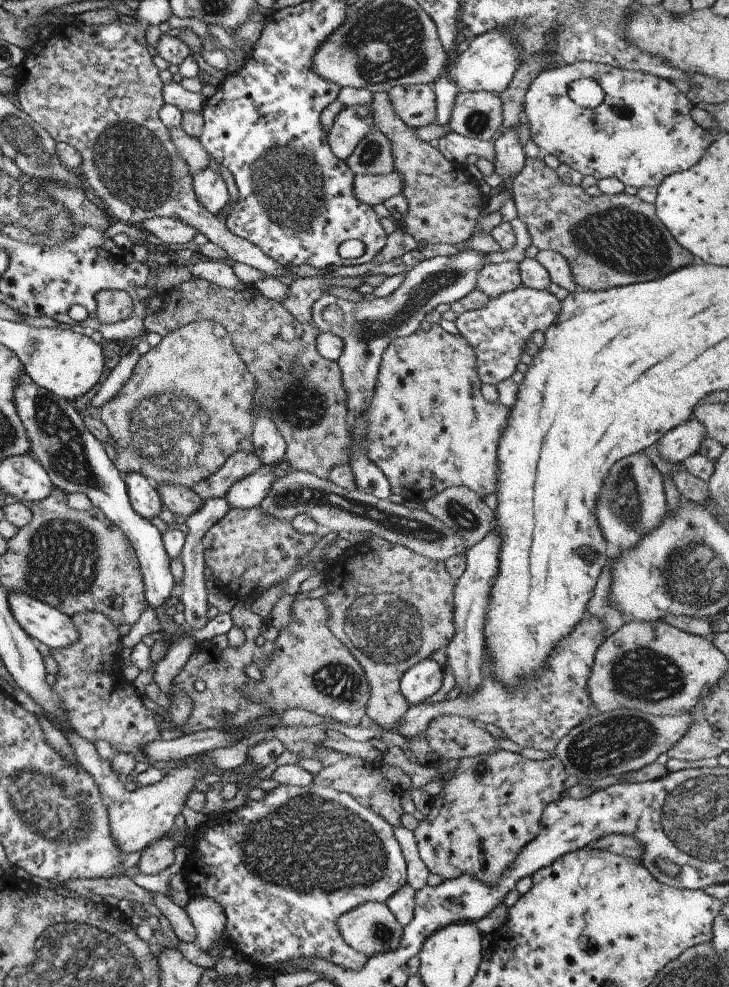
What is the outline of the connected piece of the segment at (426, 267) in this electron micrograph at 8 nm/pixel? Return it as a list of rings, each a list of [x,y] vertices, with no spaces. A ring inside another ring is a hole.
[[[462,250],[453,256],[434,256],[424,259],[416,266],[404,273],[403,282],[397,286],[392,293],[385,297],[375,297],[373,300],[363,300],[363,302],[348,302],[341,298],[336,298],[330,294],[322,294],[310,308],[312,322],[320,329],[321,333],[331,333],[338,336],[343,341],[341,356],[336,360],[340,370],[341,384],[346,394],[346,411],[348,412],[347,421],[349,434],[353,440],[353,446],[349,450],[349,468],[355,478],[355,488],[362,490],[365,494],[370,494],[379,500],[389,498],[391,489],[385,475],[371,460],[365,458],[365,452],[361,450],[361,438],[365,436],[365,418],[363,411],[367,410],[371,398],[373,398],[373,389],[375,388],[375,379],[380,363],[381,353],[391,340],[397,337],[409,336],[411,332],[419,329],[419,322],[425,318],[425,315],[431,312],[437,304],[450,304],[463,298],[475,289],[475,276],[477,272],[485,266],[485,254],[477,250]]]

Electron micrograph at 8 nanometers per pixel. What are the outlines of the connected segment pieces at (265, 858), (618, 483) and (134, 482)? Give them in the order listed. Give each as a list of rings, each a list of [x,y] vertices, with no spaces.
[[[309,784],[304,787],[279,785],[277,788],[267,791],[263,800],[246,800],[238,809],[234,807],[226,809],[219,814],[216,821],[212,823],[208,821],[205,828],[194,836],[193,844],[187,849],[180,873],[185,876],[192,896],[207,896],[223,908],[225,936],[230,946],[249,963],[271,967],[295,960],[295,958],[321,958],[343,970],[359,970],[363,964],[366,964],[367,958],[343,942],[343,938],[337,930],[337,918],[364,902],[384,903],[406,883],[404,880],[405,863],[400,846],[395,840],[395,836],[392,835],[392,829],[391,824],[387,824],[387,820],[383,820],[383,816],[377,816],[375,812],[371,812],[371,808],[363,808],[348,794],[335,792],[333,788],[327,788],[321,784],[317,786]]]
[[[637,452],[612,464],[603,484],[601,484],[599,496],[595,500],[595,520],[597,520],[597,526],[599,526],[603,538],[606,540],[606,555],[608,558],[612,560],[621,550],[633,548],[645,534],[649,534],[651,530],[657,528],[659,522],[663,520],[665,510],[667,510],[667,505],[663,493],[662,476],[649,458],[643,453]]]
[[[129,472],[122,479],[133,512],[145,520],[155,518],[163,509],[155,485],[139,472]]]

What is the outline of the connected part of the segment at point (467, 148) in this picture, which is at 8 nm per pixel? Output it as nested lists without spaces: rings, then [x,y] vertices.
[[[453,131],[447,132],[443,137],[433,143],[445,160],[453,162],[457,167],[465,165],[465,157],[475,154],[478,158],[485,158],[487,162],[495,162],[495,149],[493,141],[480,141],[465,138]]]

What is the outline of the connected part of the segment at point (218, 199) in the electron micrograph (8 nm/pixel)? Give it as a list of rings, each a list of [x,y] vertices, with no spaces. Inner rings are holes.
[[[209,168],[199,170],[191,177],[192,189],[197,202],[212,215],[217,215],[229,200],[223,178]]]

